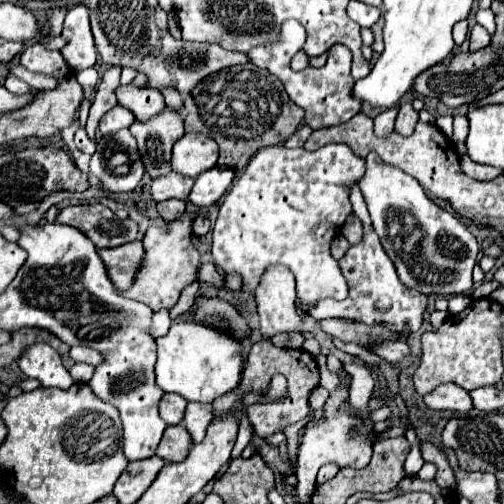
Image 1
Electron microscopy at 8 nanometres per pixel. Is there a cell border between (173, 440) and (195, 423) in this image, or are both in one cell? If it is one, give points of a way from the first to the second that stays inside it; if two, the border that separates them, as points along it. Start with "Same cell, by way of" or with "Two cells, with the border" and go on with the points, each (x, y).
Two cells, with the border (181, 424), (184, 425), (184, 427), (186, 427), (186, 429), (188, 430), (188, 433), (191, 435), (193, 444)

